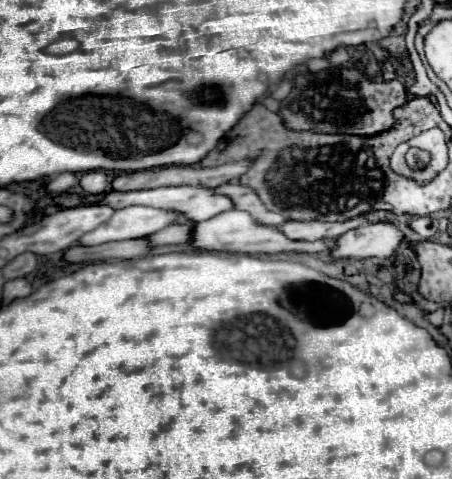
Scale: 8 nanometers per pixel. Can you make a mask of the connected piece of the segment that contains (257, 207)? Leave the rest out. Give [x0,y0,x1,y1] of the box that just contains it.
[215,182,291,226]

